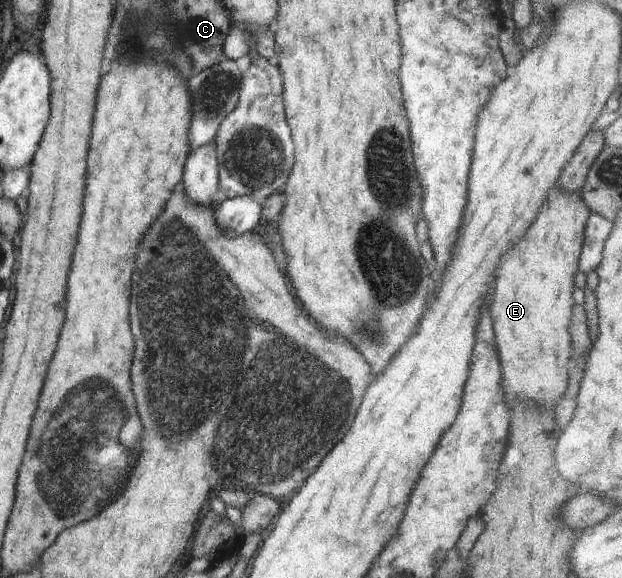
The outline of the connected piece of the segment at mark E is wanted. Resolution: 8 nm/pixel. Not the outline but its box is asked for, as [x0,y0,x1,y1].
[488,130,604,407]

